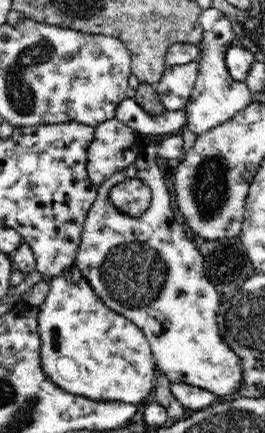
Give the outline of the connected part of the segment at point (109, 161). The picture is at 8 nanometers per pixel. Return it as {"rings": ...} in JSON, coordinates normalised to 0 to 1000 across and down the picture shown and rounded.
{"rings":[[[438,273],[400,277],[355,296],[355,321],[328,344],[325,402],[370,432],[547,356],[547,342],[532,307]]]}

